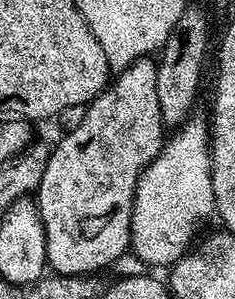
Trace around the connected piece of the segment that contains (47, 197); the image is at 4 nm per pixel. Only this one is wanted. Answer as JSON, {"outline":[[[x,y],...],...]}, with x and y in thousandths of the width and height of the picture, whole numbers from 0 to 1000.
{"outline":[[[609,191],[566,204],[532,237],[506,241],[464,274],[460,288],[370,348],[357,388],[340,398],[340,415],[311,431],[294,452],[272,452],[255,465],[255,482],[209,502],[204,535],[196,538],[196,565],[179,579],[179,605],[170,622],[145,642],[157,692],[170,696],[170,736],[187,756],[196,779],[196,860],[204,863],[200,890],[247,920],[387,920],[396,913],[438,910],[438,893],[472,886],[489,866],[511,866],[549,836],[562,809],[562,689],[570,686],[570,645],[579,622],[596,602],[596,582],[609,579],[655,538],[655,525],[672,525],[685,492],[698,485],[706,462],[706,421],[681,375],[672,308],[660,284],[672,274],[664,254],[668,214],[643,194]]]}

